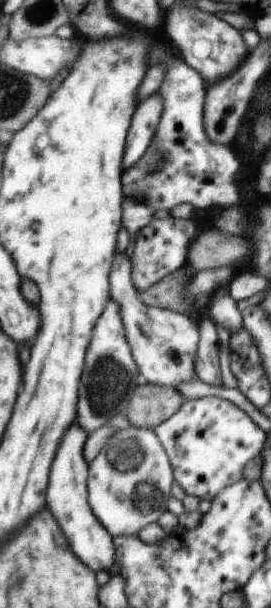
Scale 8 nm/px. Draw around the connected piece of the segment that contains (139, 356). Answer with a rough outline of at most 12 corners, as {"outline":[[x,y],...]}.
{"outline":[[115,255],[111,295],[143,382],[194,375],[196,320],[146,306]]}

